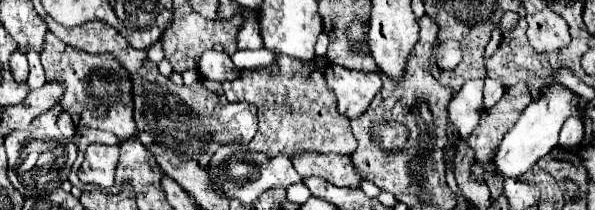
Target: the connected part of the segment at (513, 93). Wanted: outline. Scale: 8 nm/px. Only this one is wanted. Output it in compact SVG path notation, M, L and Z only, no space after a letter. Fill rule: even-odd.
M518 82L506 88L502 100L490 110L482 112L478 128L466 140L476 152L476 160L492 160L504 134L516 124L522 111L532 102L532 96L526 82Z

